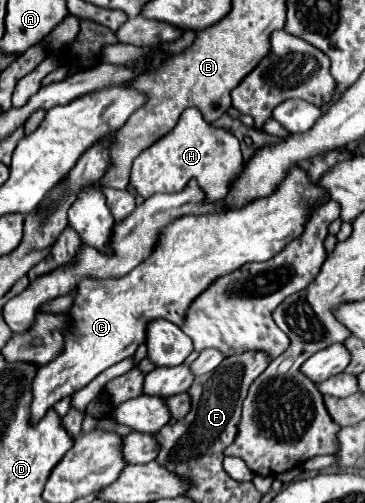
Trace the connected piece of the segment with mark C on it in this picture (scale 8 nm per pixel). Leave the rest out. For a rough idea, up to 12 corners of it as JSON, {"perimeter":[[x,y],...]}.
{"perimeter":[[301,168],[263,200],[183,216],[129,274],[85,278],[31,422],[181,326],[215,278],[263,262],[327,200]]}

